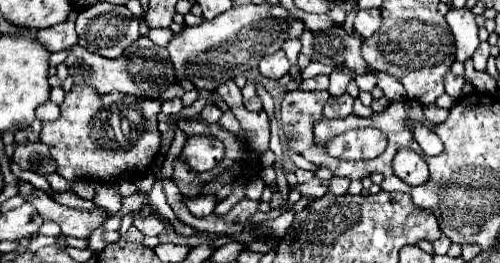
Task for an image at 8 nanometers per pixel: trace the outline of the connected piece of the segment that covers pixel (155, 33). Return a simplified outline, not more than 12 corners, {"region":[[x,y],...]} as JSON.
{"region":[[168,28],[150,30],[148,38],[158,46],[166,46],[174,32]]}

